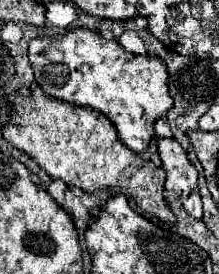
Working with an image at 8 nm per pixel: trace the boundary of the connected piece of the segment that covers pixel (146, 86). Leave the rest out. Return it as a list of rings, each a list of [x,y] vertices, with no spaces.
[[[90,29],[36,37],[28,43],[28,59],[44,93],[60,101],[98,109],[114,123],[120,141],[134,153],[148,149],[154,137],[154,121],[166,115],[174,105],[168,95],[168,71],[164,61],[150,55],[132,55],[124,51],[118,41],[108,41]]]

